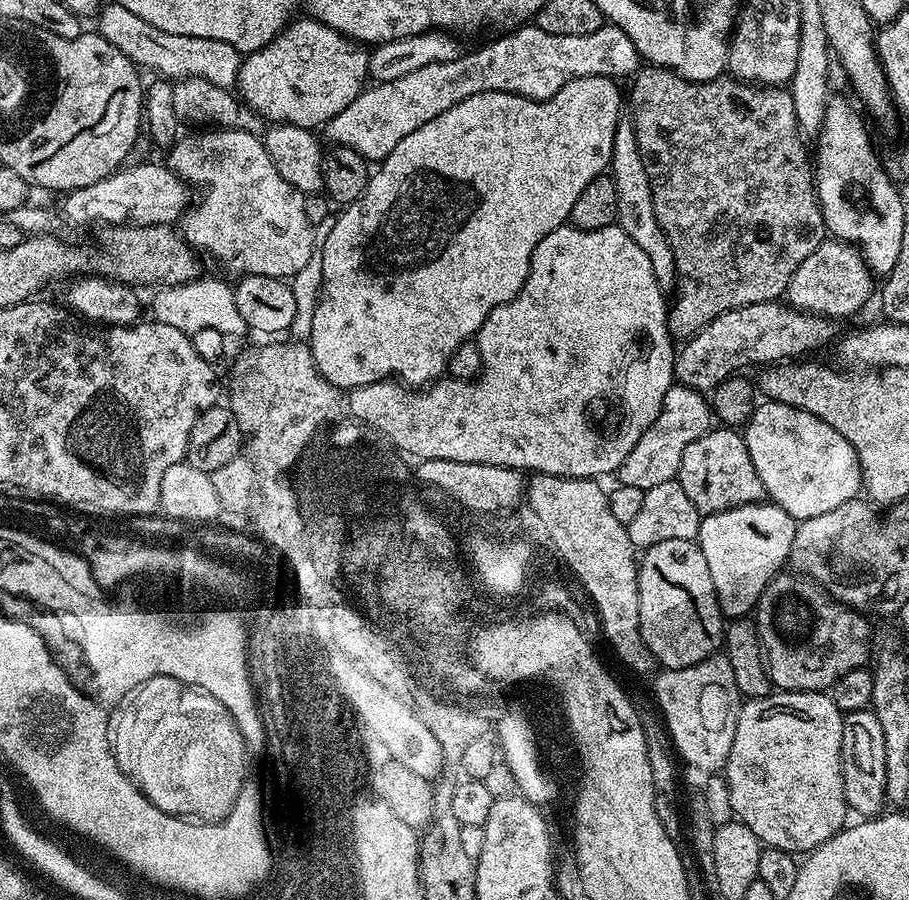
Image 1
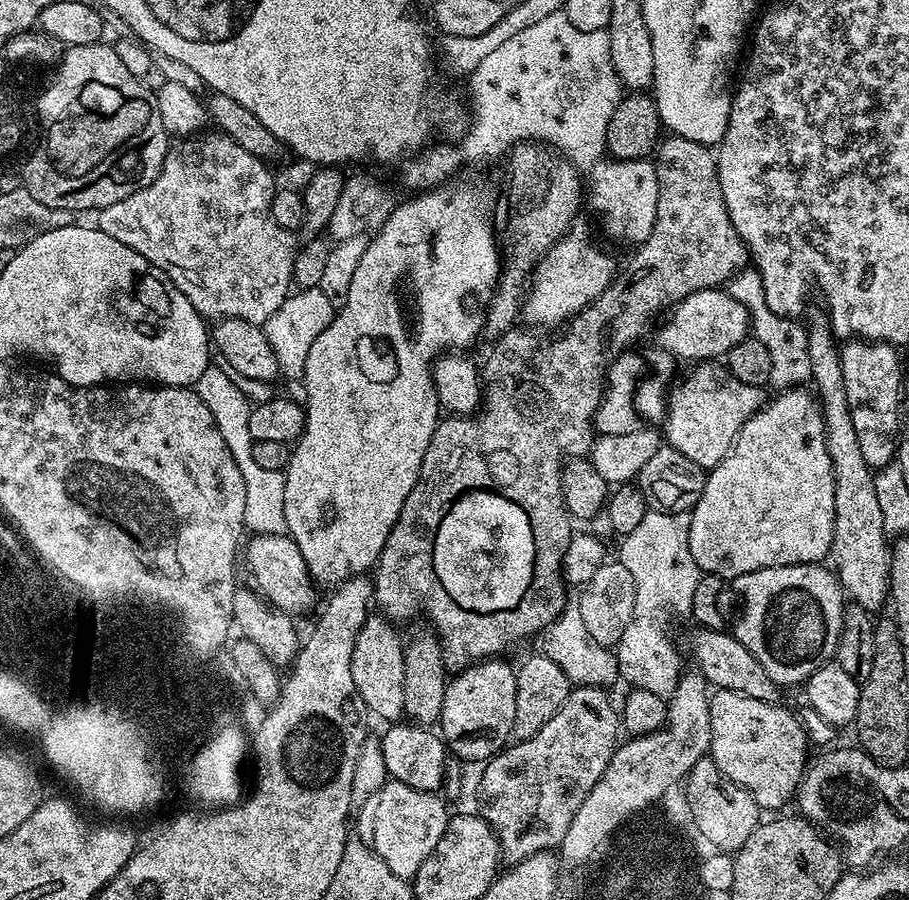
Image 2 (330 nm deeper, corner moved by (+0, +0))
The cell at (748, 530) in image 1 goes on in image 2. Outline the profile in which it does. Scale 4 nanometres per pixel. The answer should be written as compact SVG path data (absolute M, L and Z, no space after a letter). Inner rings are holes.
M804 386L786 388L777 391L775 395L777 396L773 400L771 397L767 403L760 407L744 423L742 430L736 435L736 441L732 443L732 451L729 452L727 458L719 466L707 473L702 494L698 498L696 505L690 510L692 517L690 522L690 554L694 554L694 562L700 567L701 573L710 576L735 578L742 574L757 572L763 568L773 568L779 564L782 566L815 564L823 561L832 551L832 535L834 534L834 474L832 473L830 454L826 450L824 414L820 411L820 401Z

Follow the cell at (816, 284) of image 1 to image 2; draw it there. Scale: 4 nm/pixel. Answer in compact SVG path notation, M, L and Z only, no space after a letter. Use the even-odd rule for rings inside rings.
M703 288L687 296L671 309L667 317L669 320L661 326L660 333L658 328L655 343L681 361L712 362L717 358L727 357L730 349L738 346L738 342L749 335L750 323L746 306L736 300L731 291L724 291L728 290Z

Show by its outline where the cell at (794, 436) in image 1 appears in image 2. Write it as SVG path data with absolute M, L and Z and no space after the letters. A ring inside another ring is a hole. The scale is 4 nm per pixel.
M700 362L680 385L669 391L666 397L666 415L662 421L662 436L671 447L678 449L690 462L711 470L727 458L732 443L742 426L765 403L761 389L746 386L728 373L720 362Z

